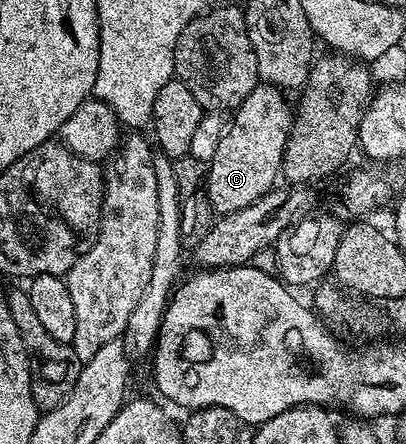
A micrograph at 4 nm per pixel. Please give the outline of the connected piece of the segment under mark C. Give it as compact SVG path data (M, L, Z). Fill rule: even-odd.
M258 85L254 88L254 92L250 92L250 96L246 96L246 100L242 100L242 104L236 107L231 115L232 122L230 118L225 125L224 132L218 140L218 148L206 166L206 197L209 207L217 215L238 212L238 208L254 204L254 200L258 200L277 185L276 177L279 179L282 174L284 149L288 143L288 133L292 131L294 117L293 107L291 105L288 107L288 102L284 98L287 97L277 86Z

